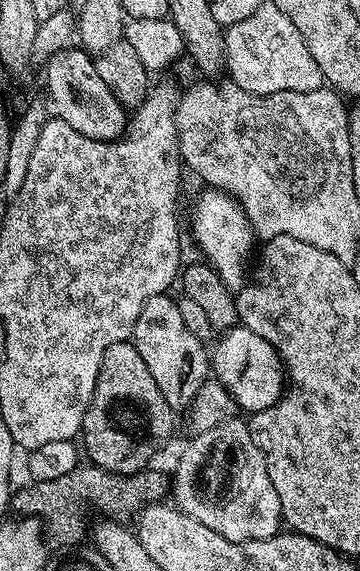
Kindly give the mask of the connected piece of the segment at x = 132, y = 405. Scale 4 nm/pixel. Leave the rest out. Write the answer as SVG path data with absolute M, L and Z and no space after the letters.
M133 342L112 345L104 353L90 404L84 413L80 443L84 448L85 458L91 464L112 474L132 475L143 471L151 466L150 458L157 453L158 446L173 433L174 415L176 415L175 408L170 407L164 393L160 393L160 385L156 385L156 377L152 377L148 365L144 365L144 357L140 357Z

